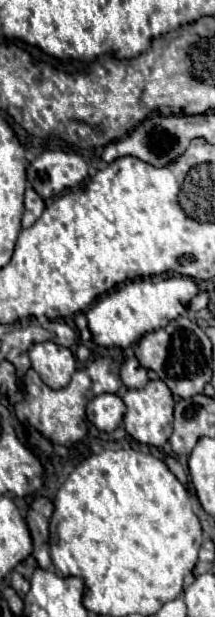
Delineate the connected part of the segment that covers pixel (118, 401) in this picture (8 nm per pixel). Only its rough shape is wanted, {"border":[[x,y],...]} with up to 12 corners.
{"border":[[115,393],[89,401],[87,419],[101,431],[115,431],[125,405]]}

